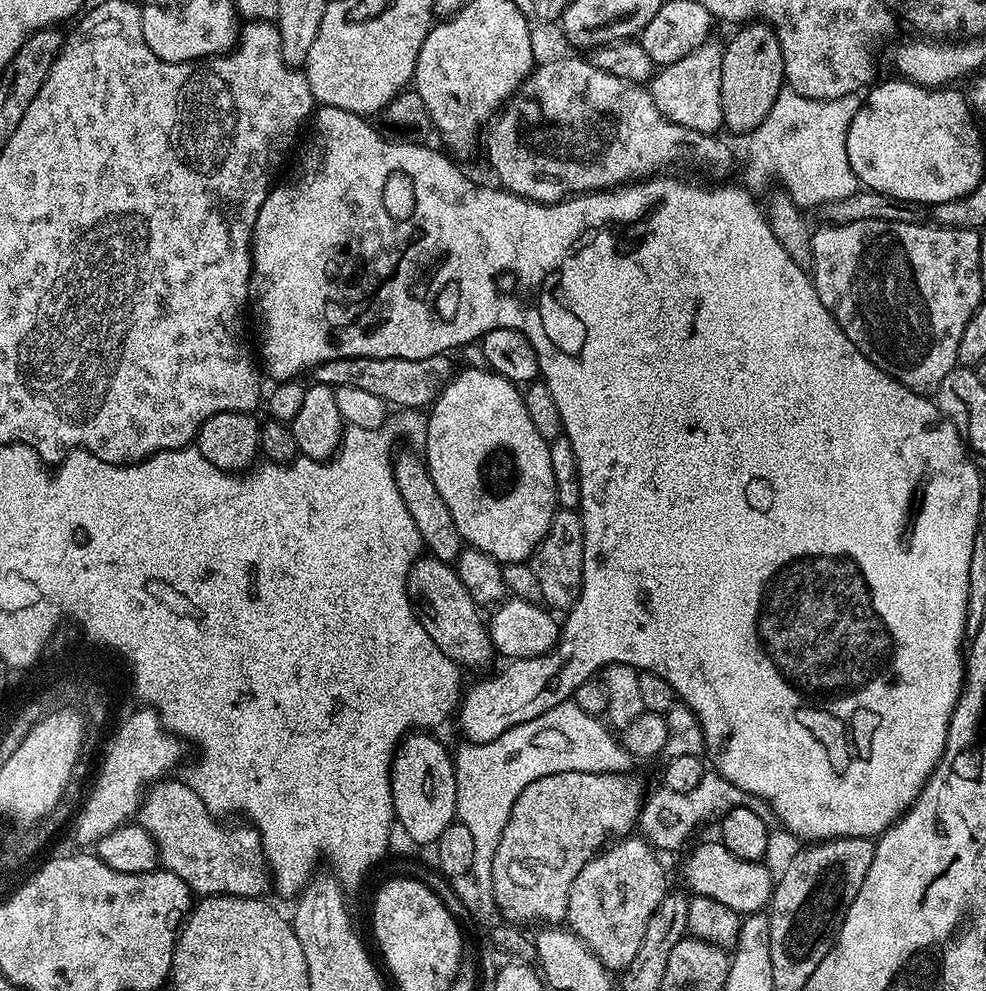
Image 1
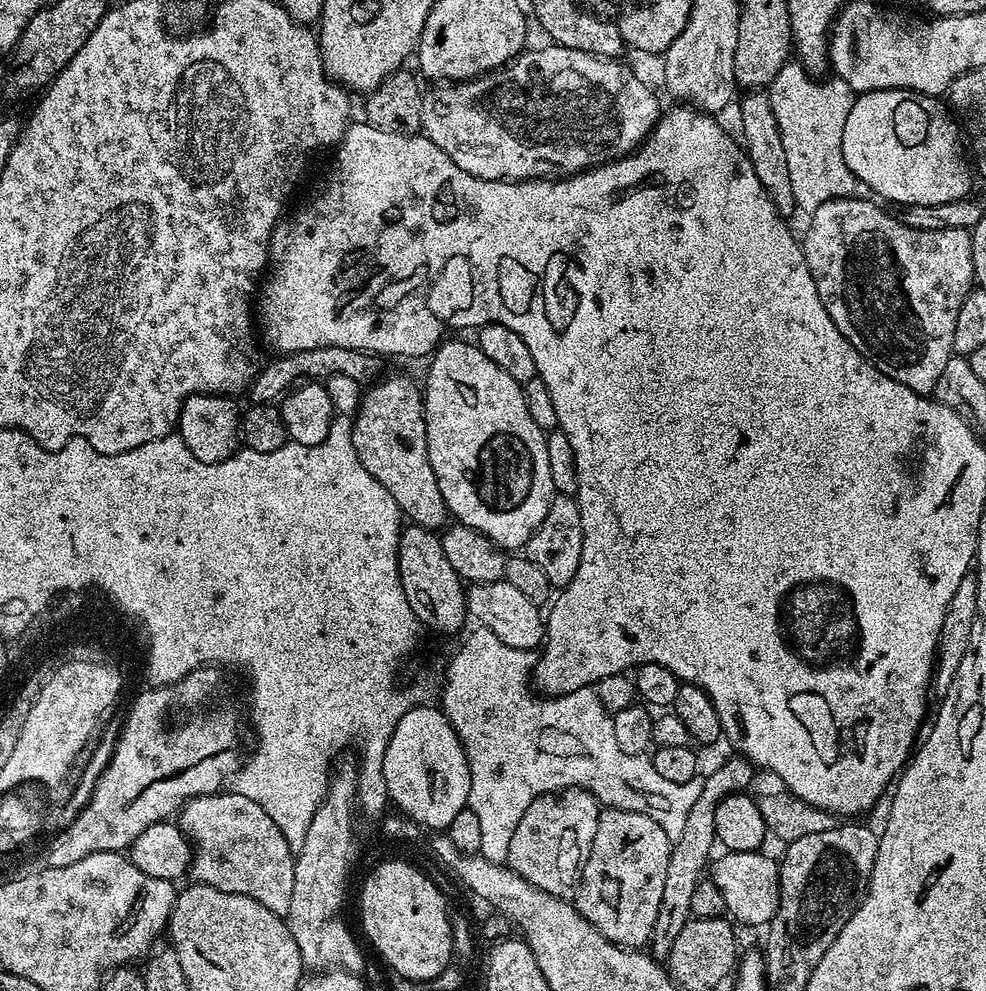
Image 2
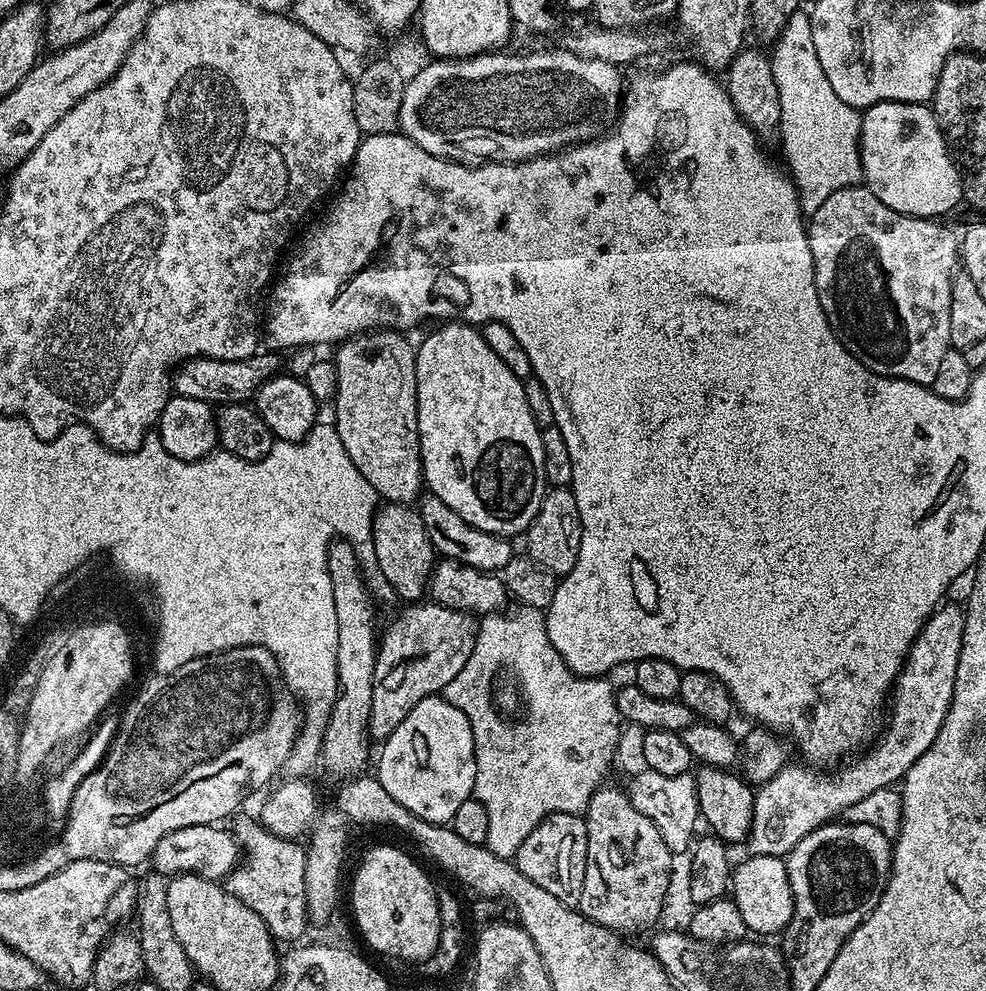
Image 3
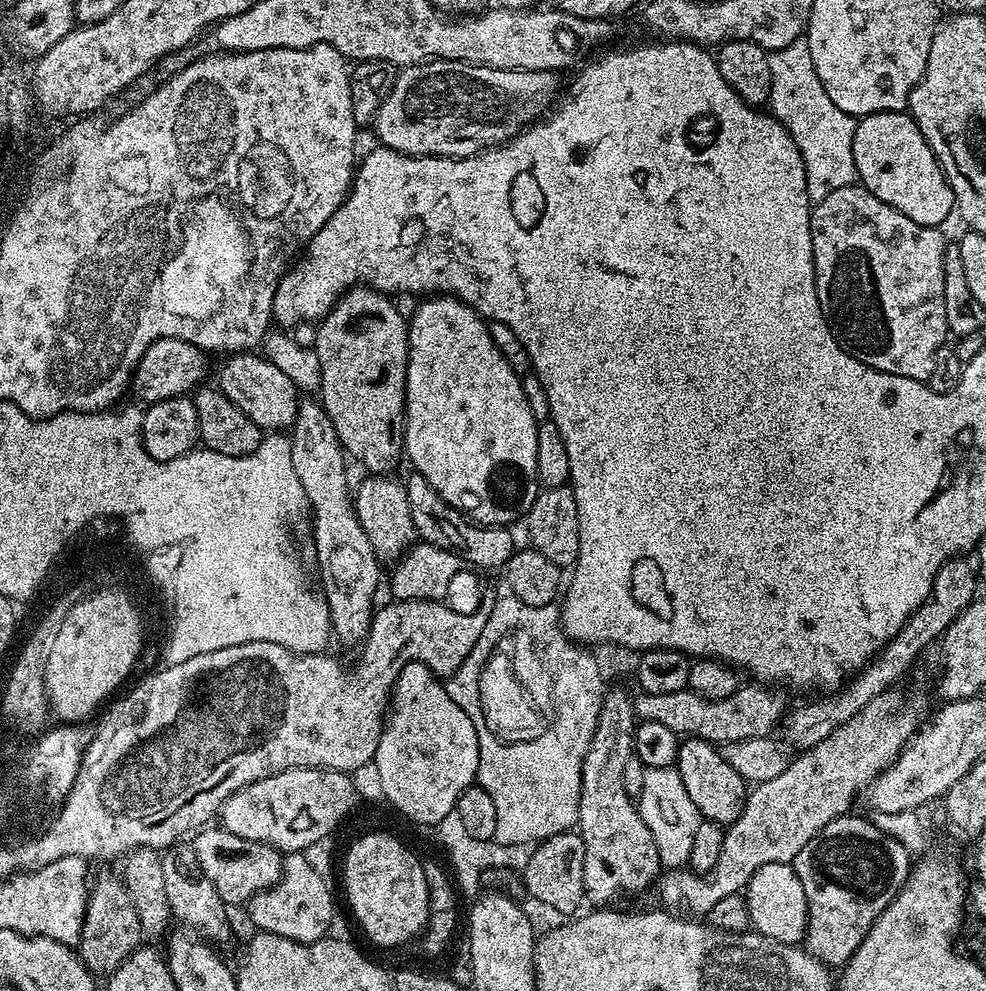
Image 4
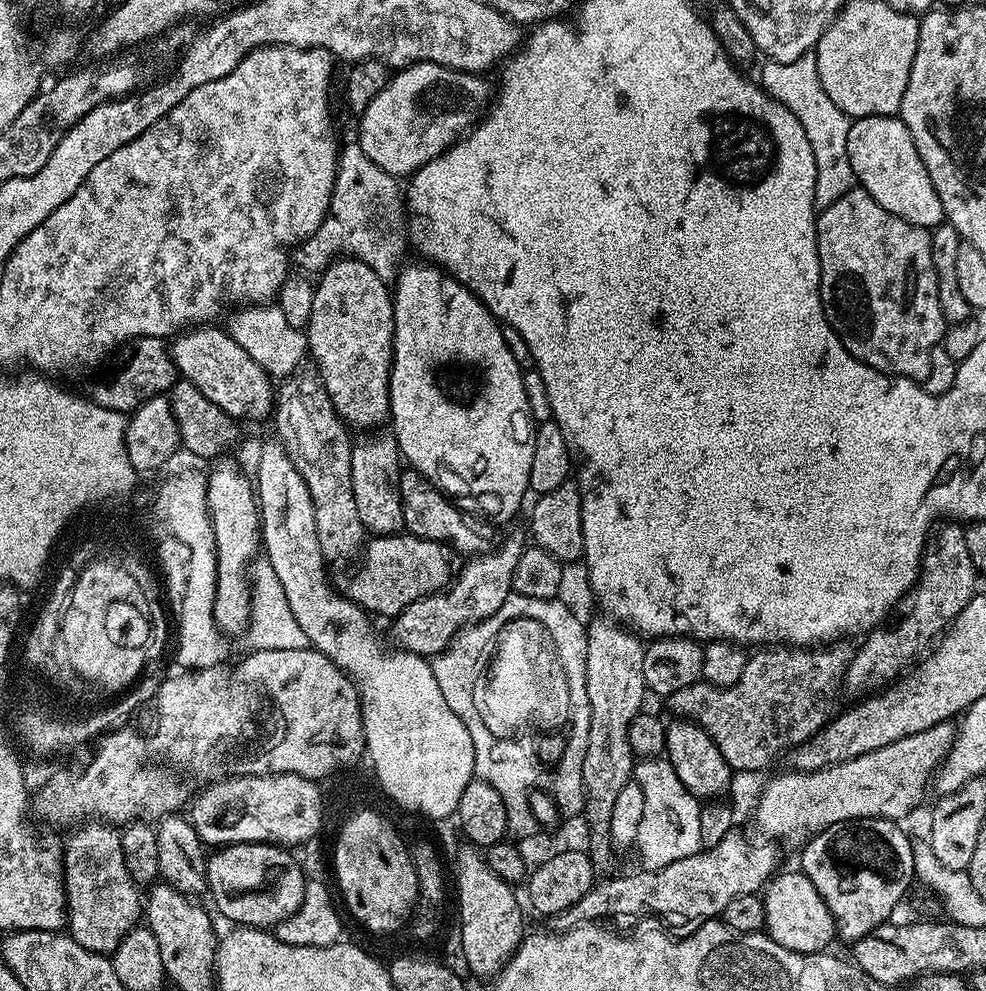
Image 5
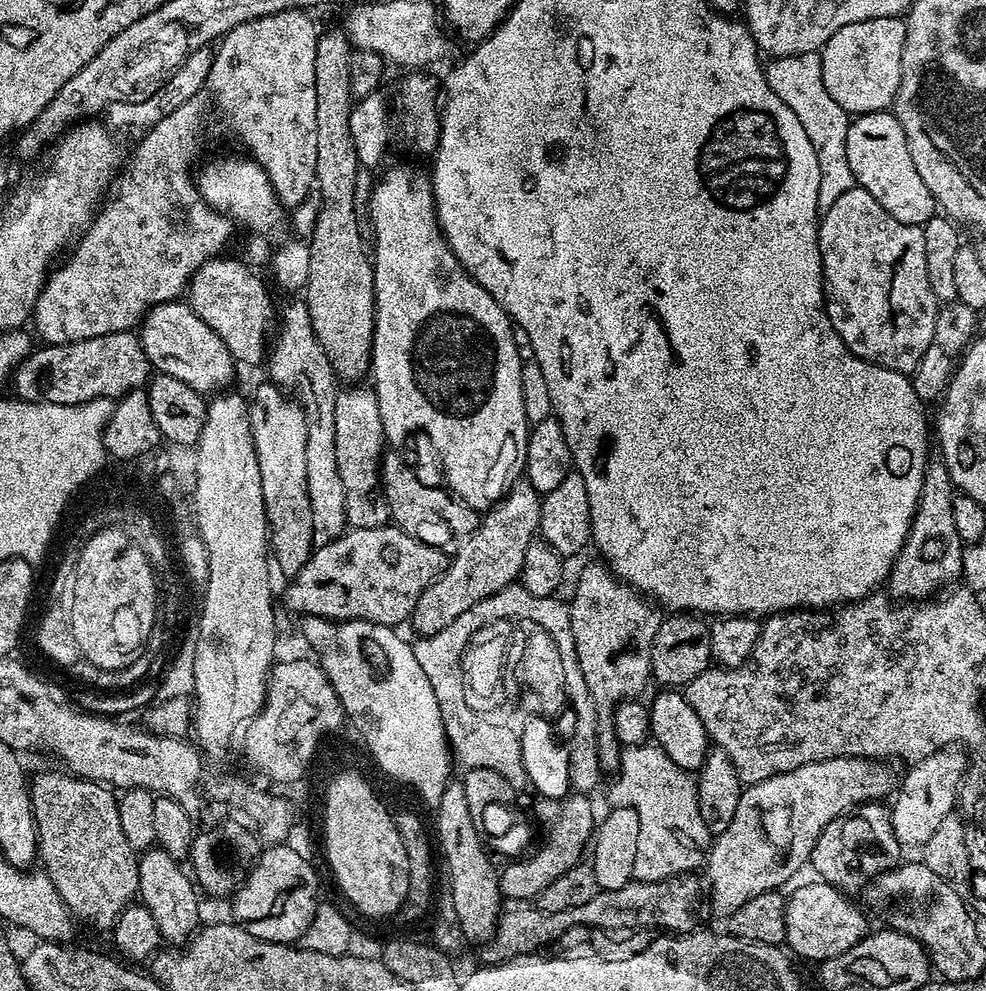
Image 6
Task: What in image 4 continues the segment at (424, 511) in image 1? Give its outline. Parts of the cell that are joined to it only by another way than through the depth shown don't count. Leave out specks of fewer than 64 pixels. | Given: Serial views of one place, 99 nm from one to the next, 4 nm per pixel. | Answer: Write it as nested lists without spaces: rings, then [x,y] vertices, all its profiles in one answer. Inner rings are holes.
[[[371,286],[350,288],[316,324],[315,349],[322,370],[318,399],[345,453],[372,474],[395,473],[396,463],[405,455],[408,320],[388,300]]]

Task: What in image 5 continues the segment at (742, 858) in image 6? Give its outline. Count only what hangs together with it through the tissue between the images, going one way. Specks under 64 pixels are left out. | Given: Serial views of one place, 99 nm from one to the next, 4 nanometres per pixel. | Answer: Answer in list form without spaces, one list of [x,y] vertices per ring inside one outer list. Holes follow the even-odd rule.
[[[945,722],[930,726],[930,730],[898,738],[898,742],[882,746],[882,750],[831,764],[817,772],[784,770],[760,792],[756,828],[773,841],[785,840],[788,844],[803,846],[831,824],[866,818],[903,821],[903,816],[910,815],[919,806],[924,791],[930,788],[936,769],[956,741],[957,731],[955,723]]]

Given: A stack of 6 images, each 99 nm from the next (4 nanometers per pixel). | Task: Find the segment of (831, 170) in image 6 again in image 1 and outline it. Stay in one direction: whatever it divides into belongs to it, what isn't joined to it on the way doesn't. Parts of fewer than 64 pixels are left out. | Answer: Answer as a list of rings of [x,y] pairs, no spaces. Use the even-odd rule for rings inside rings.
[[[781,88],[778,98],[774,98],[774,106],[770,106],[770,114],[766,114],[756,131],[747,137],[748,165],[744,168],[743,183],[749,189],[757,190],[773,176],[780,180],[779,187],[788,192],[793,202],[804,210],[816,207],[819,209],[854,194],[858,190],[858,181],[850,166],[850,158],[846,158],[846,134],[861,103],[860,92],[851,92],[833,100],[815,100],[798,94],[793,88]]]

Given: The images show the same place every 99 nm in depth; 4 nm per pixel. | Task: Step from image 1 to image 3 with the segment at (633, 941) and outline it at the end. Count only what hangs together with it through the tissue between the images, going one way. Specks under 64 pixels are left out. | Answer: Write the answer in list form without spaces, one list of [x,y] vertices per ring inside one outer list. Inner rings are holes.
[[[601,786],[590,798],[583,813],[586,822],[586,874],[582,882],[582,894],[578,910],[587,920],[593,920],[603,928],[610,928],[617,934],[636,932],[648,928],[660,916],[664,899],[668,896],[668,883],[672,880],[672,860],[674,853],[662,842],[658,826],[646,814],[632,805],[632,797],[620,788]]]

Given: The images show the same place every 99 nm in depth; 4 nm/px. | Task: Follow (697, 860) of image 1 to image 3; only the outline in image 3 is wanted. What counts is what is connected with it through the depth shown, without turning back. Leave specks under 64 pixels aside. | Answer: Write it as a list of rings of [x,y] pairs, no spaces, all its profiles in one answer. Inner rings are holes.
[[[749,855],[748,860],[741,864],[737,863],[732,869],[732,883],[730,885],[730,899],[738,906],[742,913],[742,922],[746,922],[749,933],[755,934],[760,938],[772,938],[775,934],[783,933],[784,927],[790,922],[794,914],[794,894],[790,890],[790,878],[784,865],[784,860],[778,856],[754,856]]]

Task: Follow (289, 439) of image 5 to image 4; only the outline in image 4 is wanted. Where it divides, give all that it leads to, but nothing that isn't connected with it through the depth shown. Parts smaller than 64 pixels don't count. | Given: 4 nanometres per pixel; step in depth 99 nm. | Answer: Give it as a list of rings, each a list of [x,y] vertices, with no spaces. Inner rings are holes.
[[[301,399],[296,411],[296,421],[290,429],[290,439],[294,474],[298,474],[298,482],[302,482],[302,490],[306,490],[308,495],[310,521],[312,520],[312,544],[316,547],[316,564],[320,567],[320,584],[324,587],[322,599],[328,606],[331,635],[335,639],[337,636],[344,644],[363,645],[372,625],[374,605],[377,603],[375,602],[376,587],[380,584],[382,562],[374,554],[374,546],[370,546],[370,538],[366,538],[366,530],[362,530],[356,517],[356,505],[353,493],[350,491],[350,484],[348,488],[349,461],[346,459],[344,448],[340,445],[338,434],[319,399]]]

